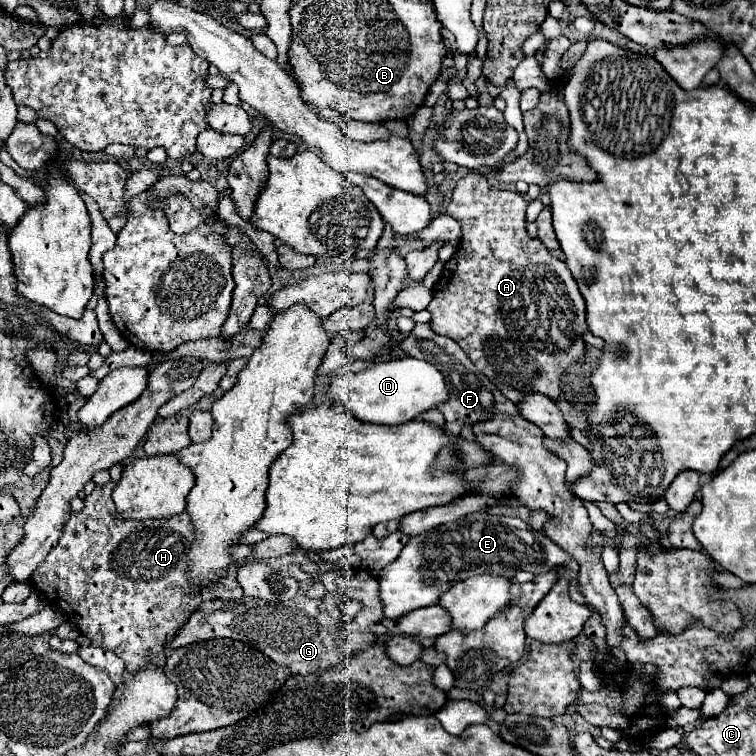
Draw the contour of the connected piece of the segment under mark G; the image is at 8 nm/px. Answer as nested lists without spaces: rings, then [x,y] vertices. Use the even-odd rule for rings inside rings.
[[[299,564],[283,566],[287,574],[299,580],[299,592],[293,600],[273,604],[257,598],[241,598],[235,602],[227,600],[207,600],[203,602],[189,618],[189,622],[179,630],[179,634],[169,642],[171,648],[181,648],[193,642],[211,640],[211,638],[233,638],[241,640],[265,656],[275,660],[281,666],[291,668],[293,674],[311,674],[323,672],[331,666],[343,662],[351,652],[357,652],[365,646],[371,646],[377,636],[369,634],[369,626],[377,624],[383,618],[383,604],[379,598],[379,582],[373,576],[341,576],[337,572],[319,574],[319,580],[325,584],[325,598],[311,600],[305,596],[305,590],[311,586],[311,576],[305,574]],[[349,600],[359,600],[363,608],[357,612],[353,620],[353,632],[341,632],[337,626],[341,624],[341,604]]]

